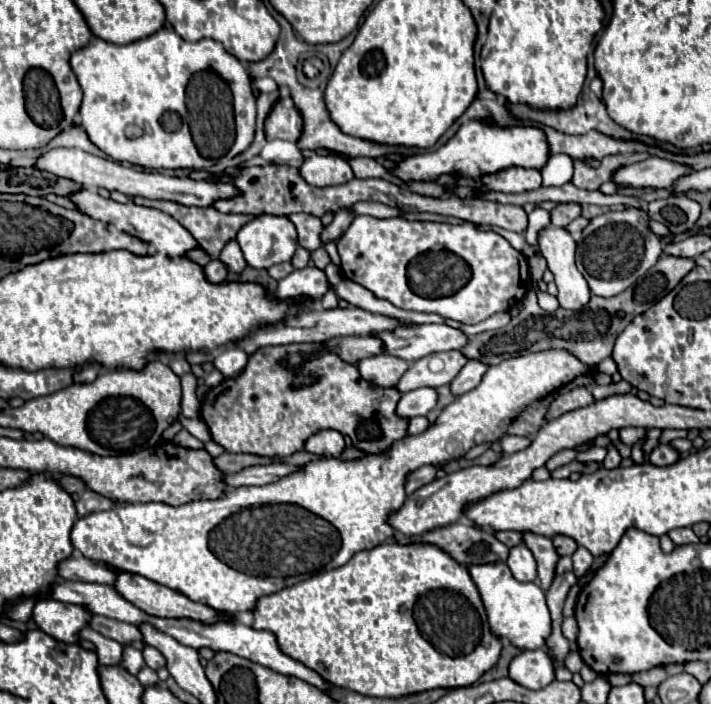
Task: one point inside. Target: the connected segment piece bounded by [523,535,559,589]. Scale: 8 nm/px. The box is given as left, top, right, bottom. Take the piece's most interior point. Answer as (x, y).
(543, 551)

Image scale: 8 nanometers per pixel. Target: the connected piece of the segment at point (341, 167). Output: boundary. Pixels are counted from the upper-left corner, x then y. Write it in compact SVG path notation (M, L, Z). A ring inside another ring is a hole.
M313 155L307 157L301 165L301 175L309 185L329 187L341 185L353 179L353 171L349 163L337 155Z

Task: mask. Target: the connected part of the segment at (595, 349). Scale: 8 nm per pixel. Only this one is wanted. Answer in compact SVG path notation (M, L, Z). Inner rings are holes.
M665 255L637 281L637 285L625 289L615 297L591 295L591 301L585 307L581 307L581 311L565 311L563 307L559 307L555 313L545 313L537 305L535 293L529 291L523 299L525 307L517 317L509 321L507 327L497 331L485 331L471 337L461 351L469 359L479 359L487 365L497 365L499 355L517 357L517 355L527 355L533 351L545 351L555 347L555 349L567 349L569 353L573 353L577 359L581 359L591 367L599 365L603 359L611 357L617 335L631 323L631 319L643 313L645 309L649 309L653 301L657 303L663 297L663 291L667 295L693 267L695 263L691 259L685 259L685 257L673 259L673 255Z

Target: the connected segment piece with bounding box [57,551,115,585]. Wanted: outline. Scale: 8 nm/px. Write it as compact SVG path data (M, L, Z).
M75 551L75 555L71 555L69 559L63 559L57 565L57 575L71 581L91 581L91 583L103 583L103 585L113 585L115 581L115 575L105 565L85 559L79 551Z

